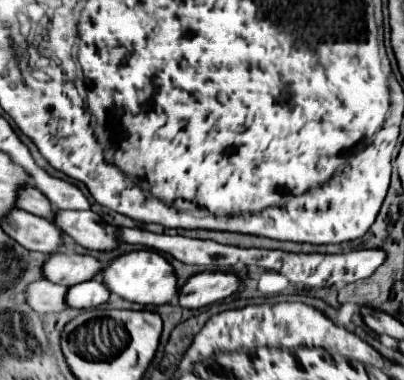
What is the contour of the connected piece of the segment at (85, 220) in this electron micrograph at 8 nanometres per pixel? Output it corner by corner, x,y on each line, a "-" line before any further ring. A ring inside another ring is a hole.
60,211
58,221
52,221
64,235
86,249
114,249
118,245
114,231
92,211

